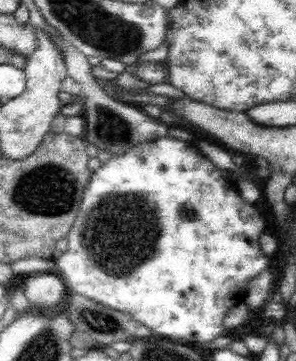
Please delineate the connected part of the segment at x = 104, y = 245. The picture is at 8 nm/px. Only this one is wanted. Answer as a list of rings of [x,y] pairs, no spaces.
[[[169,135],[154,141],[144,141],[122,154],[114,154],[110,160],[101,163],[100,169],[91,174],[90,181],[84,191],[84,205],[80,206],[74,225],[68,233],[68,251],[55,259],[54,268],[62,275],[68,292],[80,294],[96,303],[104,304],[116,311],[129,313],[136,321],[151,329],[162,337],[170,337],[170,341],[182,340],[184,343],[208,343],[224,333],[224,316],[228,309],[245,301],[247,285],[262,270],[269,269],[269,259],[261,253],[259,237],[264,236],[266,223],[254,204],[247,202],[238,191],[235,182],[226,179],[218,169],[193,143],[179,140]]]

